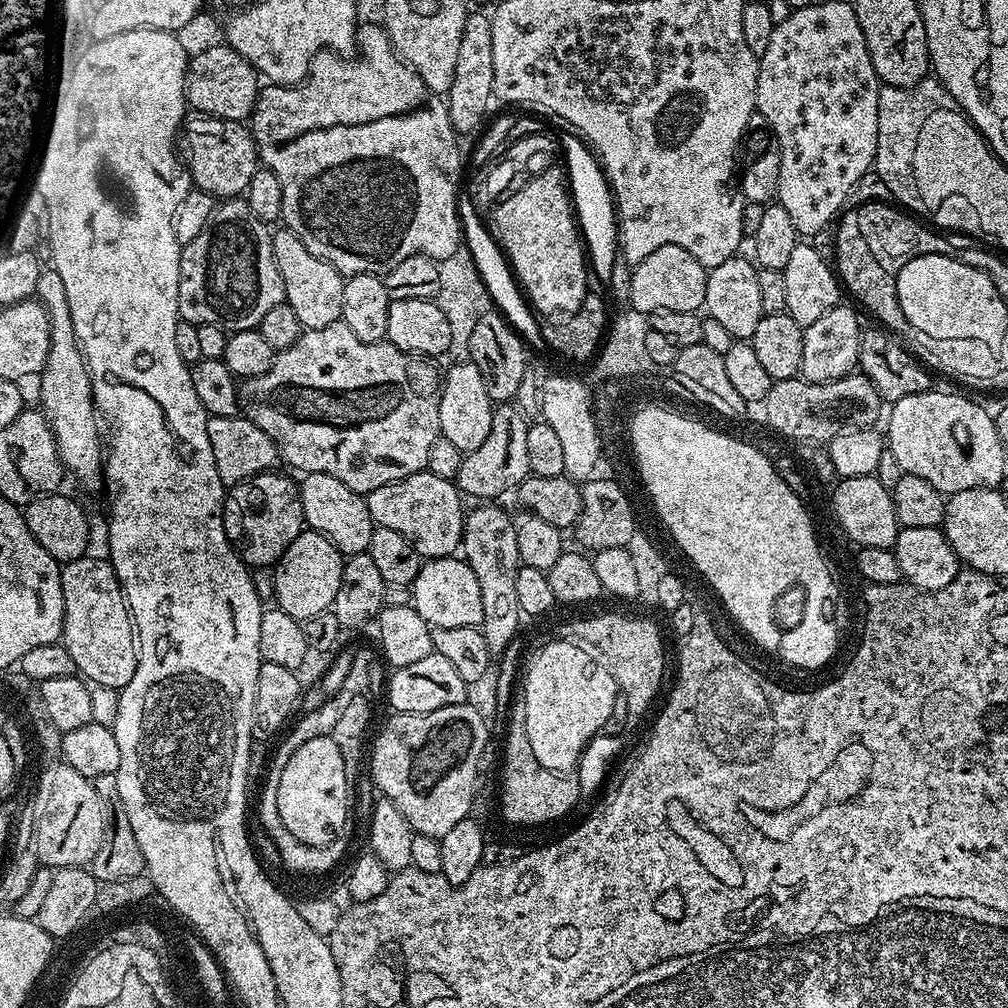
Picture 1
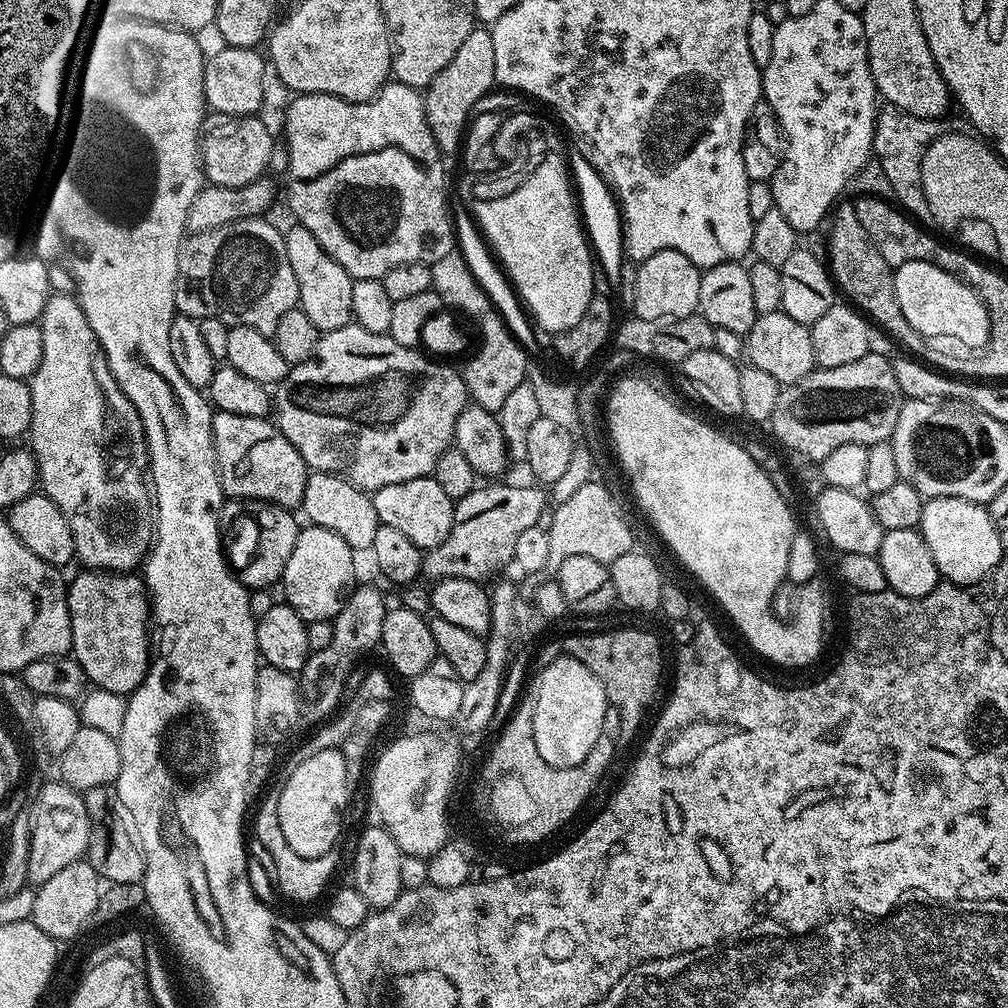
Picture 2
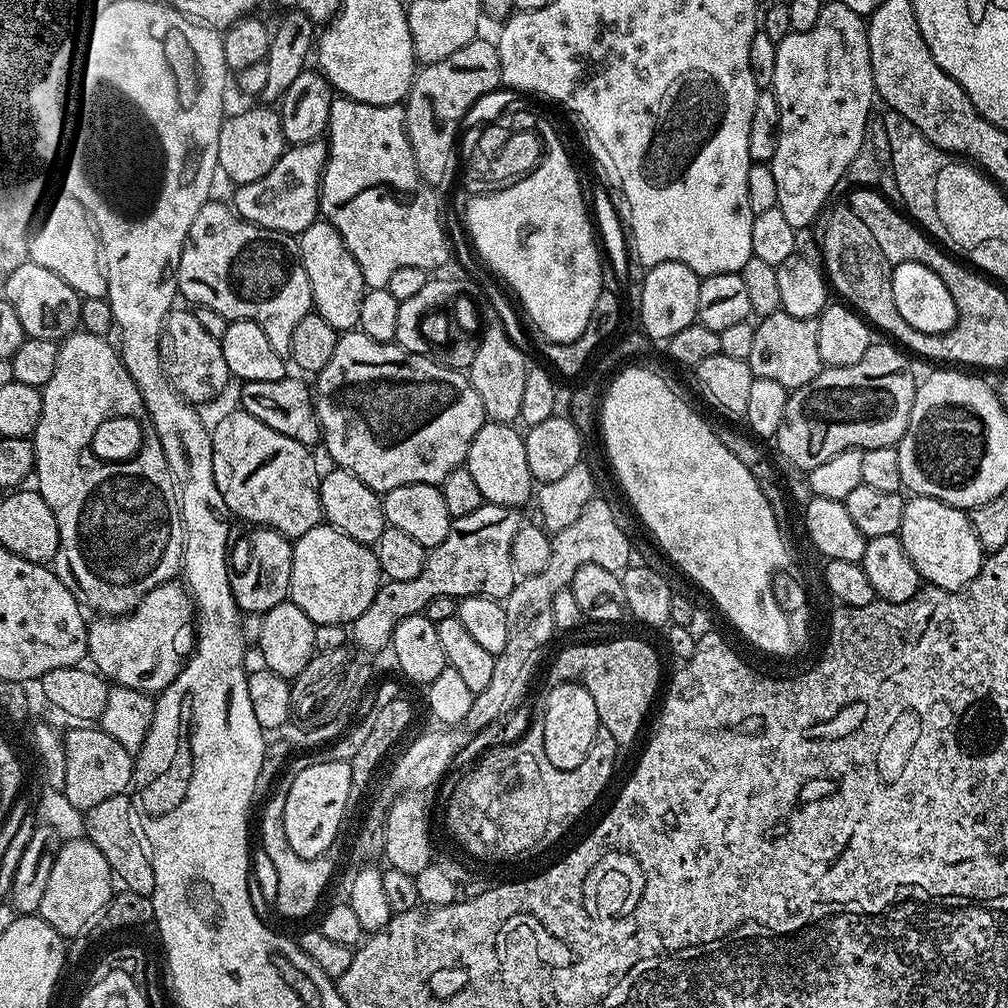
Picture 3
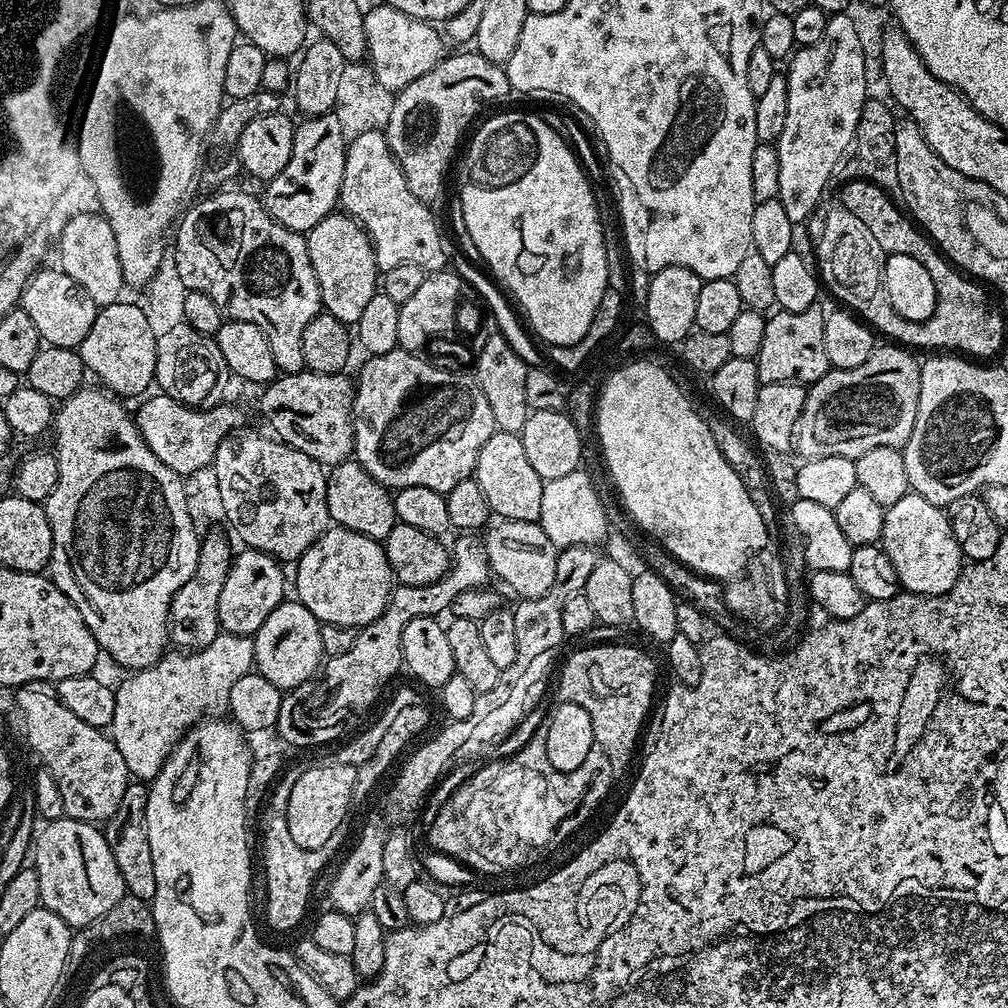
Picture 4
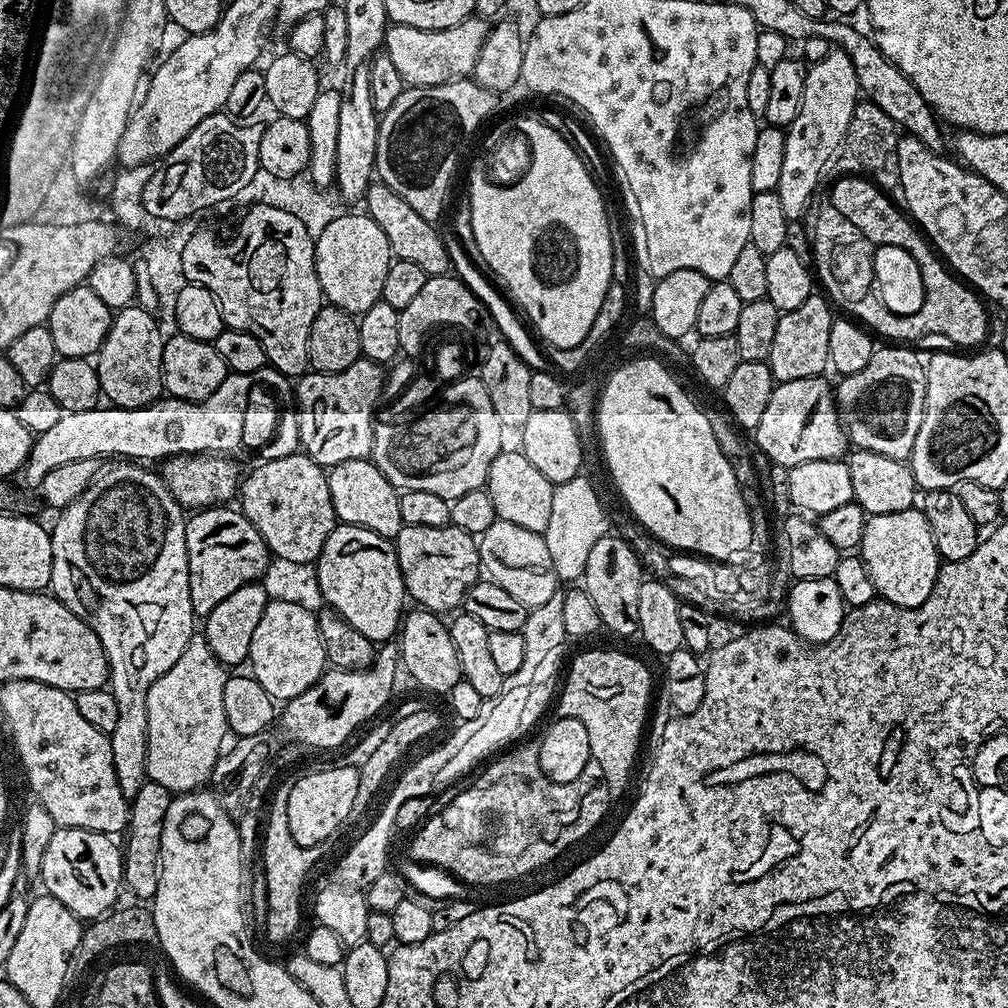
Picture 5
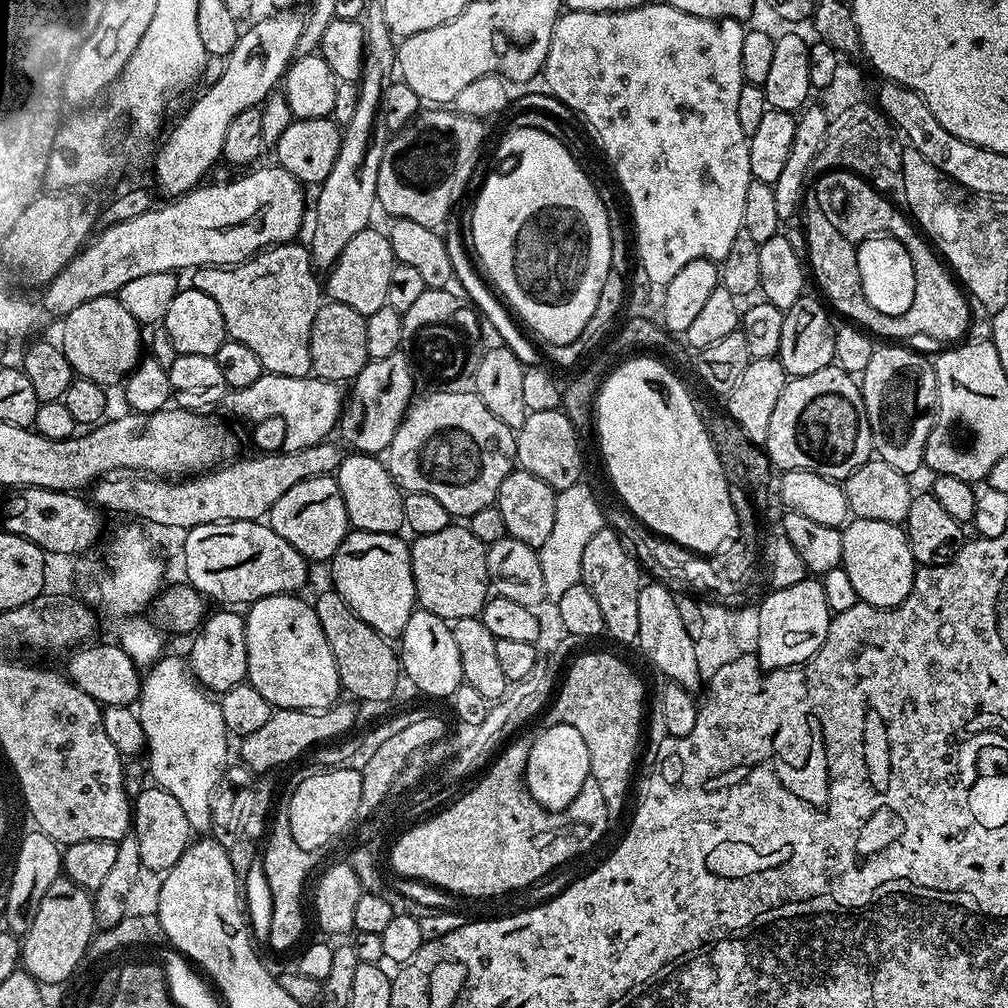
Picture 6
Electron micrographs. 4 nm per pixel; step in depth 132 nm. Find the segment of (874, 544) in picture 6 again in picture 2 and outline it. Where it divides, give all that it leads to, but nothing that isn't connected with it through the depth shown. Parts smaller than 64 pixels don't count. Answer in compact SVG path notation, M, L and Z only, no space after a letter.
M934 496L925 499L918 531L926 546L930 546L930 554L934 554L934 566L938 566L941 577L952 586L974 586L978 581L991 577L1001 558L1006 555L1004 540L1000 537L1003 536L1001 529L994 526L987 507L962 498Z

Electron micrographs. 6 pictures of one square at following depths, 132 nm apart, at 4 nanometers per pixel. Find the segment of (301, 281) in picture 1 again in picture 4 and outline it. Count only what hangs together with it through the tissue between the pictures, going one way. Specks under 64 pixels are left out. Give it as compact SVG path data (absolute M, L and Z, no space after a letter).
M333 214L322 218L318 226L310 229L306 239L310 266L314 266L314 278L320 287L323 311L338 318L338 322L355 326L370 298L374 298L378 291L376 255L367 230L347 214Z

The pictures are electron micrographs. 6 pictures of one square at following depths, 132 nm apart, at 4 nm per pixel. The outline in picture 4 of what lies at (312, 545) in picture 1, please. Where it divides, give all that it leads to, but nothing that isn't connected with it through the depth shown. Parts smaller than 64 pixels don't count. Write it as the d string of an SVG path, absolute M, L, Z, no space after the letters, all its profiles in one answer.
M329 527L328 531L318 537L314 546L306 550L300 559L295 561L296 568L296 592L295 599L300 601L310 614L321 624L333 624L334 626L346 626L353 630L359 630L374 622L386 610L388 599L392 597L394 577L392 567L384 553L381 541L372 540L368 536L358 534L354 530Z

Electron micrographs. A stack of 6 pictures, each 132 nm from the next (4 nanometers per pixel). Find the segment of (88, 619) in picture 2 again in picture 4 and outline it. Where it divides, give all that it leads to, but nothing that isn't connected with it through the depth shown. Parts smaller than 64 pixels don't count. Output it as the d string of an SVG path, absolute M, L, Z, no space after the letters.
M220 532L203 533L200 541L200 557L194 574L190 574L190 582L182 586L172 599L170 617L170 640L177 649L199 650L210 646L216 624L218 610L218 594L222 594L222 582L226 582L226 574L232 565L234 548Z

